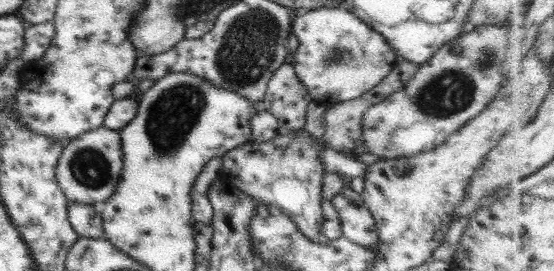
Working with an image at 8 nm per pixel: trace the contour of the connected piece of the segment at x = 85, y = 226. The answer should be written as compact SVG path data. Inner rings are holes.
M68 201L67 215L69 223L80 237L103 239L102 214L94 208L94 204L76 204Z

